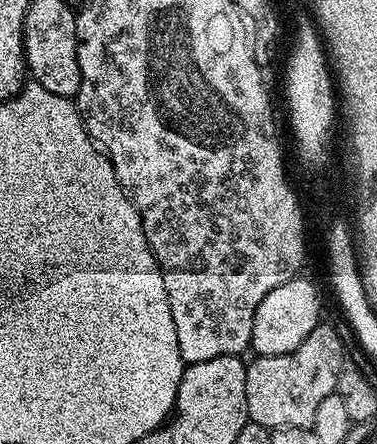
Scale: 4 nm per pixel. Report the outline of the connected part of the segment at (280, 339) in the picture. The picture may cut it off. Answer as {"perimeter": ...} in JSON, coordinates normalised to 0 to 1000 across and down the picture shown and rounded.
{"perimeter":[[[790,619],[714,655],[687,682],[668,721],[663,784],[679,802],[727,804],[769,797],[849,730],[851,678],[838,646]]]}

